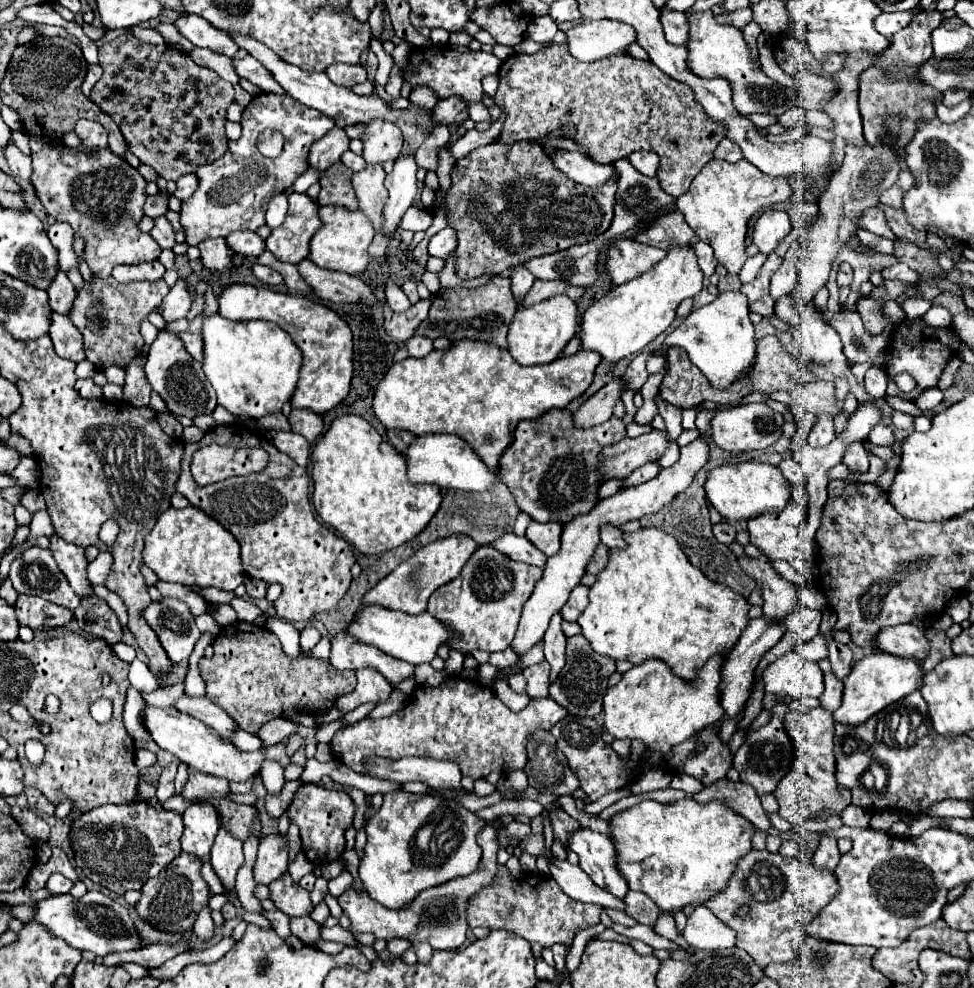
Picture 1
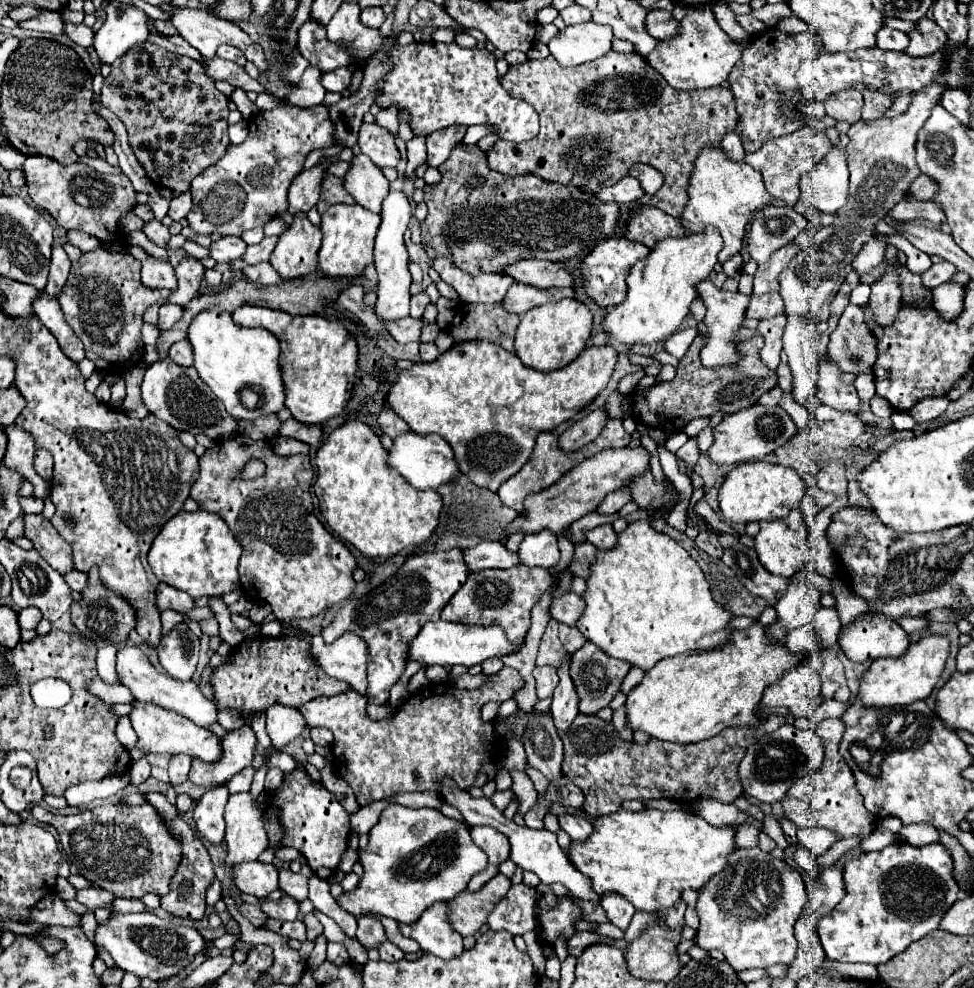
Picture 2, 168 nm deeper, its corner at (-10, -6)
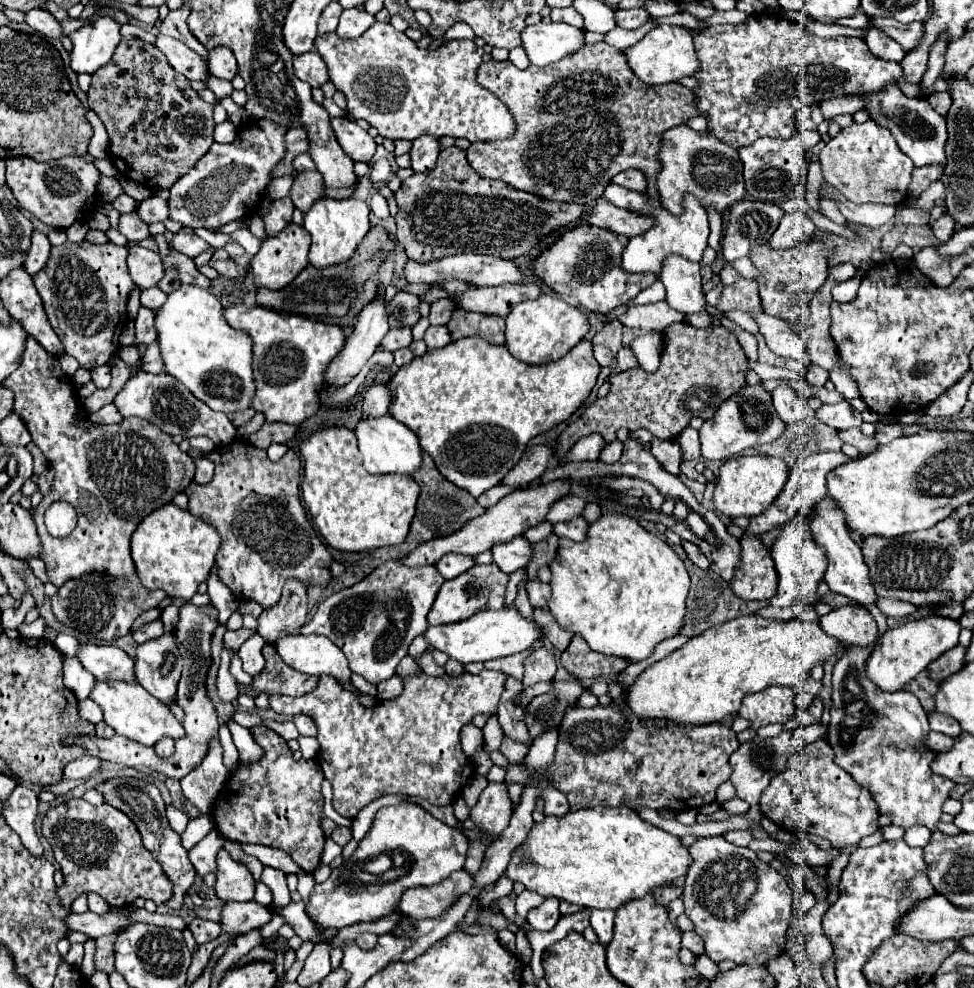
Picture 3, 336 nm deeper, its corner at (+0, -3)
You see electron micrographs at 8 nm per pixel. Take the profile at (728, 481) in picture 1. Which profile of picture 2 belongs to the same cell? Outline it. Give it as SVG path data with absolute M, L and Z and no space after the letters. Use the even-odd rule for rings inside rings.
M766 461L742 463L732 469L726 481L720 485L718 503L720 511L730 523L750 523L750 521L772 521L786 517L790 509L800 505L804 493L804 481L800 475L784 465L772 465Z

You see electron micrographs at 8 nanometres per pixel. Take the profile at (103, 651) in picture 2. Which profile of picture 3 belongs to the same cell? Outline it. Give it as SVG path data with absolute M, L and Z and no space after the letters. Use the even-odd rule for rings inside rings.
M58 634L54 640L54 648L62 650L62 654L76 654L80 642L70 634Z

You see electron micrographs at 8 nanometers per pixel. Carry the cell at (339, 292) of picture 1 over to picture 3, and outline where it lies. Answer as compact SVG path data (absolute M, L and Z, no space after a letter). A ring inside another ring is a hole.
M394 328L386 334L386 338L382 340L382 350L388 352L396 352L400 348L408 348L412 342L412 330L410 328Z

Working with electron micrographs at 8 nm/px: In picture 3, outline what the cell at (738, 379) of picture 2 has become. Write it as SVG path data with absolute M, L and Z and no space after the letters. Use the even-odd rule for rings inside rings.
M676 322L670 324L662 336L664 348L658 370L650 374L636 366L612 376L610 392L588 406L584 414L576 422L570 422L556 438L556 460L564 460L580 438L594 432L600 434L606 444L616 440L618 428L628 428L630 432L644 428L660 440L676 440L694 416L702 420L712 418L718 404L734 396L746 384L746 356L736 336L722 324L712 322L708 328L694 328L688 322Z

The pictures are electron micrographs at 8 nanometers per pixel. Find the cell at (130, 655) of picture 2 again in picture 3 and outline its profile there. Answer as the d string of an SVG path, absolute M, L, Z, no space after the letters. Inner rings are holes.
M84 642L76 658L98 680L124 680L134 682L134 660L120 648L108 644Z

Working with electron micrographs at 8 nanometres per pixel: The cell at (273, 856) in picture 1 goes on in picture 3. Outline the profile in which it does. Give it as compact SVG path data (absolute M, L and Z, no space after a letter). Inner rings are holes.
M222 848L216 854L218 864L218 880L214 886L214 892L220 900L230 902L250 902L254 900L254 878L250 870L230 858L230 854Z

